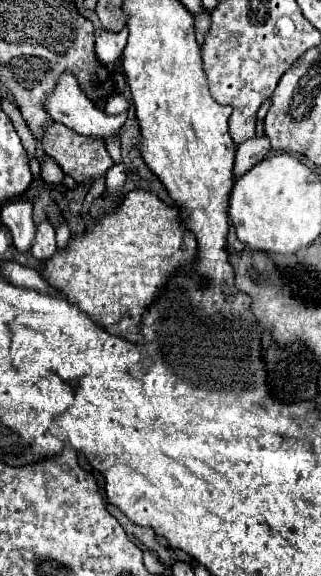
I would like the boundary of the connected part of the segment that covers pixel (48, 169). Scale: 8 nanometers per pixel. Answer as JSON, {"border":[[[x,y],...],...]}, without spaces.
{"border":[[[44,155],[44,157],[42,157],[42,161],[40,161],[40,177],[42,177],[42,181],[44,181],[44,183],[56,185],[56,183],[60,183],[60,181],[62,181],[64,173],[62,173],[62,169],[54,163],[54,159],[52,159],[52,157]]]}

